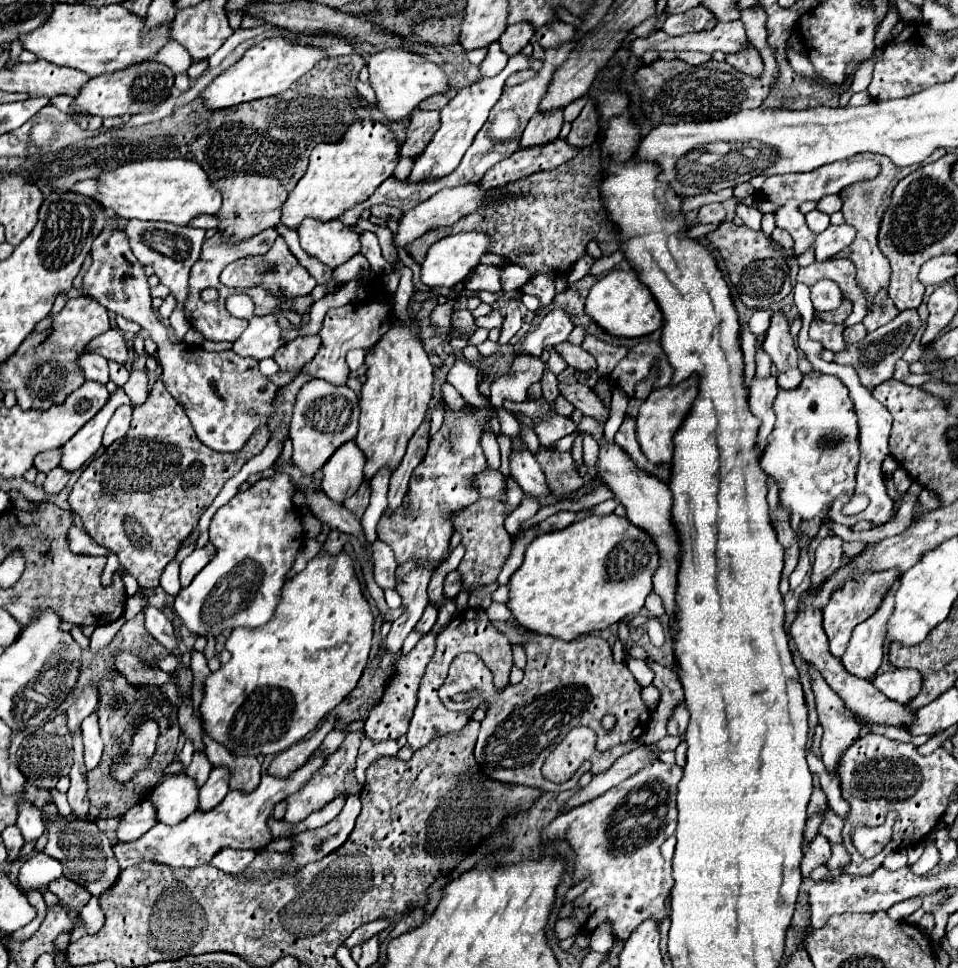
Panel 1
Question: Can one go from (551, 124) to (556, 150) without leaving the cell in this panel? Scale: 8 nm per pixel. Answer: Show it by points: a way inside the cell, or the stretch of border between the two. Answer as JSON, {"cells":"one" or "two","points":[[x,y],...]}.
{"cells":"two","points":[[520,148],[533,148],[536,146],[549,144],[551,143],[551,141],[555,141],[555,139],[559,138]]}

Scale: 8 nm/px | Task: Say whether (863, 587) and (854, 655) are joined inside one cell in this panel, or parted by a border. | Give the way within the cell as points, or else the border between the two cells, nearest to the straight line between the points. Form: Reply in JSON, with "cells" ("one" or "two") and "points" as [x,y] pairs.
{"cells":"two","points":[[840,658],[849,644],[853,629],[859,623],[863,623],[863,621],[875,615],[880,609],[888,590],[891,590],[895,581],[899,580]]}

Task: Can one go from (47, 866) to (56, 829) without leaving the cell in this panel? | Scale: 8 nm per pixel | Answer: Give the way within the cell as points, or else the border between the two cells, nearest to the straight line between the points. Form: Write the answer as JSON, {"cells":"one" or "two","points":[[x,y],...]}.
{"cells":"two","points":[[42,852],[45,852],[45,855],[53,857],[53,859],[56,859],[57,861],[61,862],[61,865],[63,866],[62,876]]}

